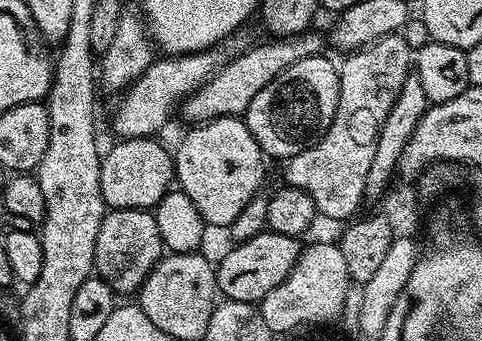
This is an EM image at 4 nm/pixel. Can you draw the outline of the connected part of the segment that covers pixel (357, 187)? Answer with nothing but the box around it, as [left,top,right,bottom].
[282,33,412,221]

